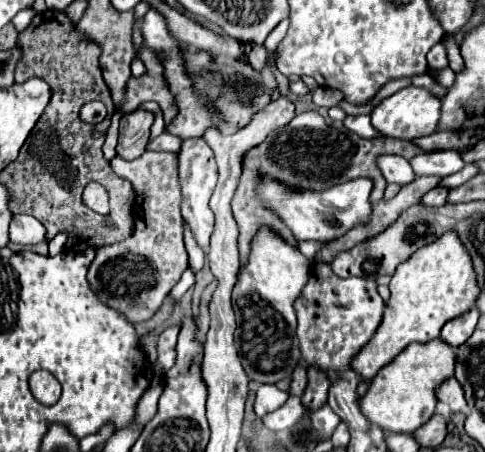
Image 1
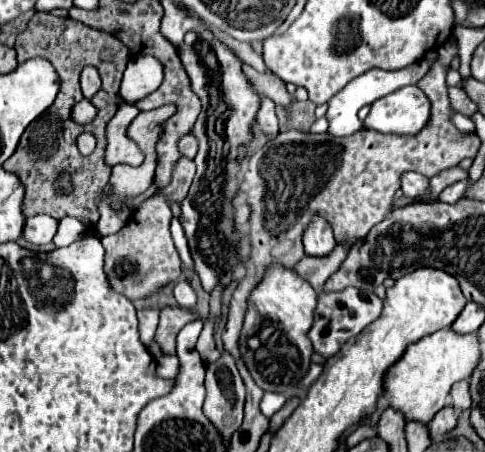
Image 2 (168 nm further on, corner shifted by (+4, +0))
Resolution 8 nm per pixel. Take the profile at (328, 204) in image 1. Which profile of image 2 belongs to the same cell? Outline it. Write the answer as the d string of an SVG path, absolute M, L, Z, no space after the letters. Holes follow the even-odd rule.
M319 213L311 219L311 225L303 231L303 245L307 255L323 257L335 247L335 237L331 233L331 225L327 225L327 219Z

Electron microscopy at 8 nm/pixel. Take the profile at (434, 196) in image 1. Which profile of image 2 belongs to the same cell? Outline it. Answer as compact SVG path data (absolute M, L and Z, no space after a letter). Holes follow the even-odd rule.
M457 181L455 185L449 185L447 189L441 191L439 201L443 201L443 203L457 203L463 197L465 187L467 187L467 181Z

